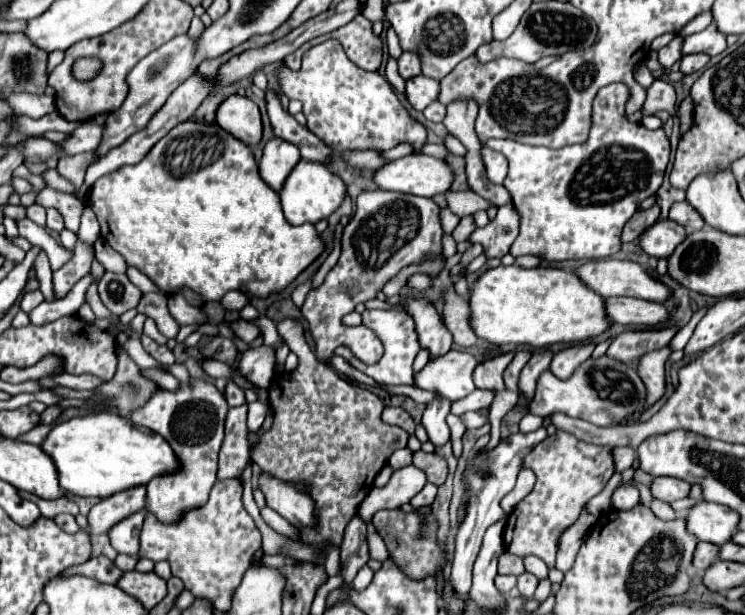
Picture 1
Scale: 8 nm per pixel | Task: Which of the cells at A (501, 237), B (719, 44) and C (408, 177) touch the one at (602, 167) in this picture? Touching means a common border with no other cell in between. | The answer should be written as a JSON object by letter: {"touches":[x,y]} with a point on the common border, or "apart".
{"A":{"touches":[519,226]},"B":"apart","C":"apart"}

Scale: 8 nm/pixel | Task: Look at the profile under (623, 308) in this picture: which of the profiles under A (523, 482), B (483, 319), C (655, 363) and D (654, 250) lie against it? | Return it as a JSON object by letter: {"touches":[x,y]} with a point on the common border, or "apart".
{"A":"apart","B":{"touches":[604,311]},"C":"apart","D":"apart"}

